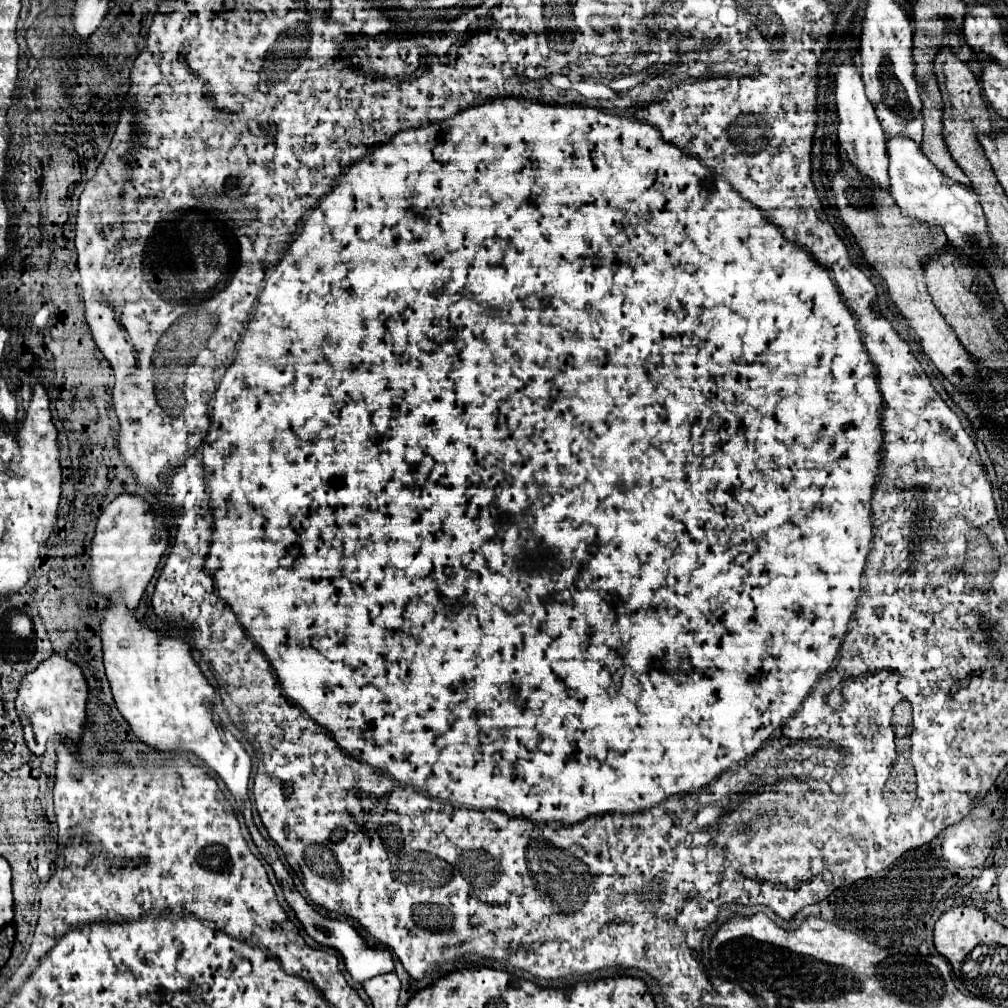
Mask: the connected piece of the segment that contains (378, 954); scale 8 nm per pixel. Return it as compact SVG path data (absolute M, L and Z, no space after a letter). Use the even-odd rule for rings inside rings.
M298 914L298 920L302 922L306 934L310 938L314 938L318 944L322 946L330 946L334 950L338 950L344 958L346 970L350 972L350 976L358 982L366 982L374 976L386 974L390 970L394 970L394 962L392 962L392 954L386 948L372 948L354 928L352 920L340 920L340 918L330 918L326 914Z

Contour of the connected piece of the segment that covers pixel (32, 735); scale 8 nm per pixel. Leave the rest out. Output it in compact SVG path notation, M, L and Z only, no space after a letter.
M52 654L34 672L24 676L16 698L16 710L20 714L26 744L32 750L32 754L42 756L48 738L54 736L68 736L72 740L80 738L84 724L86 696L88 696L88 688L80 668L58 654Z

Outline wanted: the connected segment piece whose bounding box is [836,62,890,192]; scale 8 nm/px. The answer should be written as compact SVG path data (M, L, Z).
M846 62L838 66L838 76L836 76L836 104L838 104L838 116L840 116L840 126L838 126L838 144L840 150L846 154L848 162L860 170L866 178L874 182L876 188L890 192L888 186L888 152L886 152L886 134L874 114L874 106L868 102L864 94L864 84L860 80L860 74L854 66L854 62Z

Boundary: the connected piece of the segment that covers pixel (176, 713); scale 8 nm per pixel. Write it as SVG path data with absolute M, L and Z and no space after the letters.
M108 602L100 622L100 638L104 648L106 676L120 714L128 720L132 732L152 748L194 752L210 768L216 768L236 802L240 804L246 826L260 854L270 862L278 881L291 880L291 876L278 858L274 846L262 838L252 822L252 810L248 808L248 778L252 770L250 756L236 738L224 730L214 714L212 704L214 688L208 684L198 664L190 654L190 644L182 636L162 636L152 630L144 620L138 620L124 602Z

